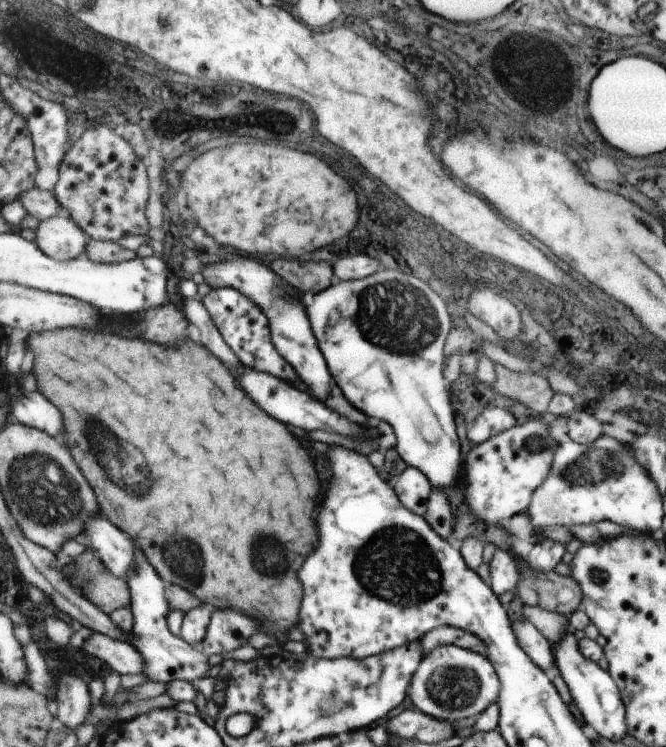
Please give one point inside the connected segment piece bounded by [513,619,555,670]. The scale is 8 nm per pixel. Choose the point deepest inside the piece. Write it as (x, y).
(537, 646)

